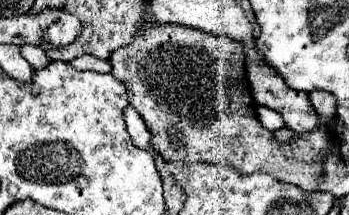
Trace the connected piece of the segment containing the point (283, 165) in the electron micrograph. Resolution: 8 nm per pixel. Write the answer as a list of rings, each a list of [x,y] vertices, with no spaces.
[[[142,23],[126,47],[112,51],[110,55],[112,75],[124,83],[128,91],[128,103],[140,113],[146,127],[152,133],[152,145],[172,161],[204,161],[204,163],[226,163],[240,173],[270,173],[278,181],[300,185],[302,189],[316,189],[320,183],[324,155],[330,148],[330,135],[325,125],[318,131],[302,133],[300,143],[286,147],[276,143],[268,129],[264,129],[256,117],[256,103],[252,99],[244,63],[244,45],[240,41],[204,33],[194,27],[180,27],[174,23]]]

